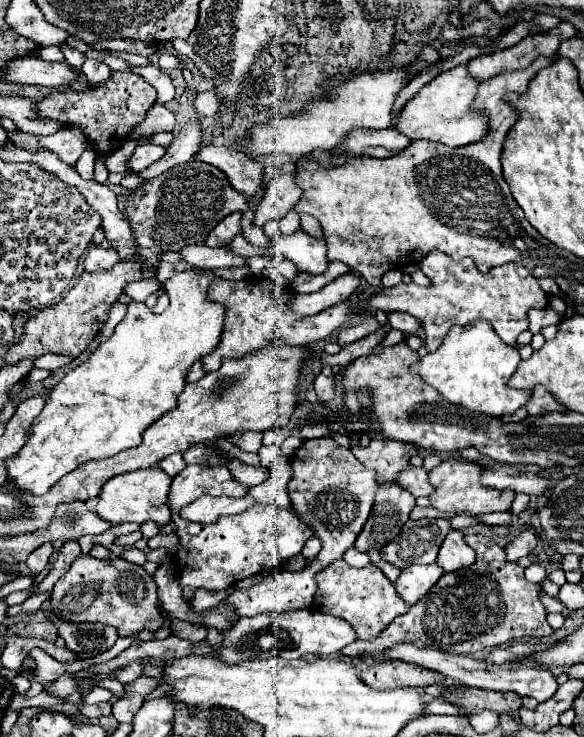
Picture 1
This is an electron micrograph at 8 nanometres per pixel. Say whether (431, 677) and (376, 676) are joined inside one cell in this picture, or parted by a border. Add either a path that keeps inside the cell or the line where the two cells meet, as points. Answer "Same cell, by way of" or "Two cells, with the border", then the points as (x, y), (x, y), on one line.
Same cell, by way of (404, 676)

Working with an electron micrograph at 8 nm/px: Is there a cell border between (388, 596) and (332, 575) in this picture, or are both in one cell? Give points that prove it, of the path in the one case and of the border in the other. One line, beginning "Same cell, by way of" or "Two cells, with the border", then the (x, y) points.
Same cell, by way of (388, 602), (350, 605), (335, 588)

